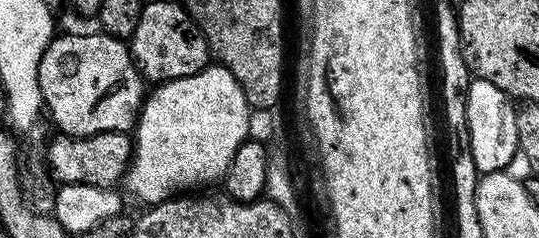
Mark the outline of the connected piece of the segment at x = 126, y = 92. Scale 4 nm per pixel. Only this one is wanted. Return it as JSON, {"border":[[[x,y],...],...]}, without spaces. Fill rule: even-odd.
{"border":[[[95,31],[96,33],[68,33],[65,37],[60,35],[53,36],[50,44],[40,60],[38,67],[38,83],[40,84],[40,96],[42,98],[43,108],[52,116],[52,121],[57,125],[61,134],[69,137],[89,137],[95,133],[105,133],[106,131],[118,131],[119,133],[128,133],[135,130],[136,123],[139,119],[140,109],[144,105],[146,98],[146,82],[136,69],[136,63],[132,59],[132,50],[121,38],[111,37],[109,33]]]}

